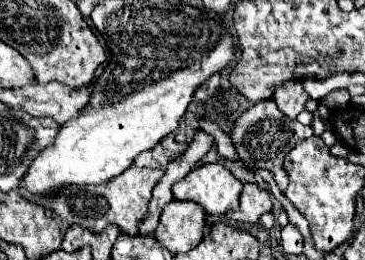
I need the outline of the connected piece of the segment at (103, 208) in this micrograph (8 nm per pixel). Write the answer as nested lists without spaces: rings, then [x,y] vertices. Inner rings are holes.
[[[129,167],[125,173],[121,173],[119,177],[113,177],[111,181],[107,181],[103,185],[63,189],[63,193],[57,193],[55,197],[35,197],[31,193],[25,193],[25,189],[19,189],[19,193],[25,199],[51,209],[59,219],[63,219],[69,225],[81,225],[85,229],[101,233],[107,227],[107,223],[113,223],[123,233],[135,237],[135,235],[139,235],[139,223],[147,215],[147,207],[149,207],[149,201],[151,201],[151,191],[161,177],[163,177],[163,169]]]

